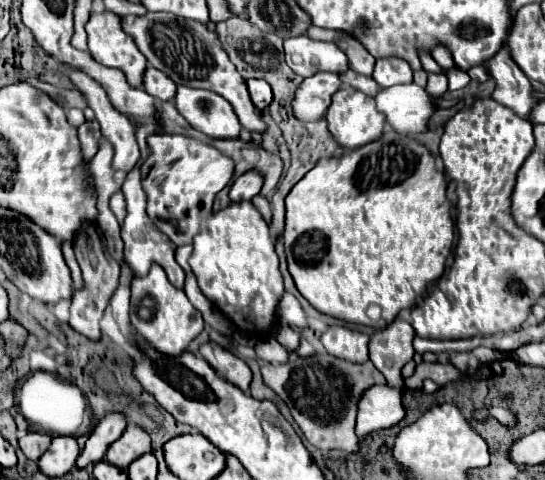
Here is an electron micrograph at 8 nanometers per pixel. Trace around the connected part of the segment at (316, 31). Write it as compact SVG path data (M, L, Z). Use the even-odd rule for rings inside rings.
M310 27L308 35L312 39L320 39L320 41L332 41L338 43L338 47L342 47L342 51L346 51L348 59L350 59L350 69L362 73L362 75L372 75L374 69L374 57L368 53L368 49L354 39L348 33L338 33L338 31L330 31L330 29L322 29L322 27Z

